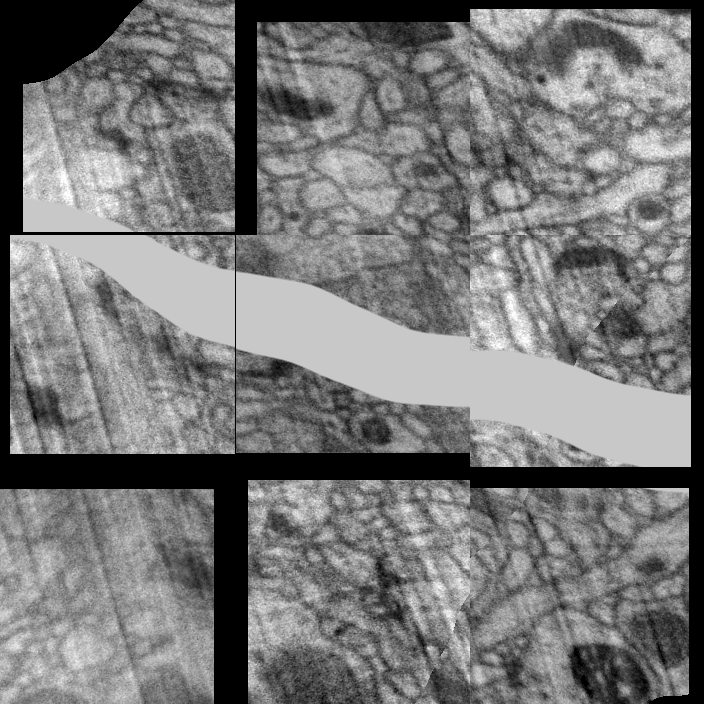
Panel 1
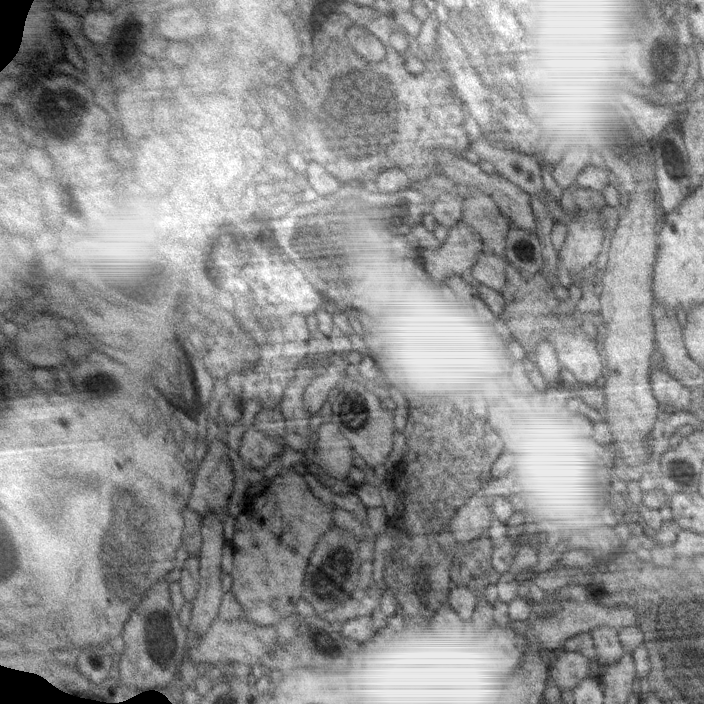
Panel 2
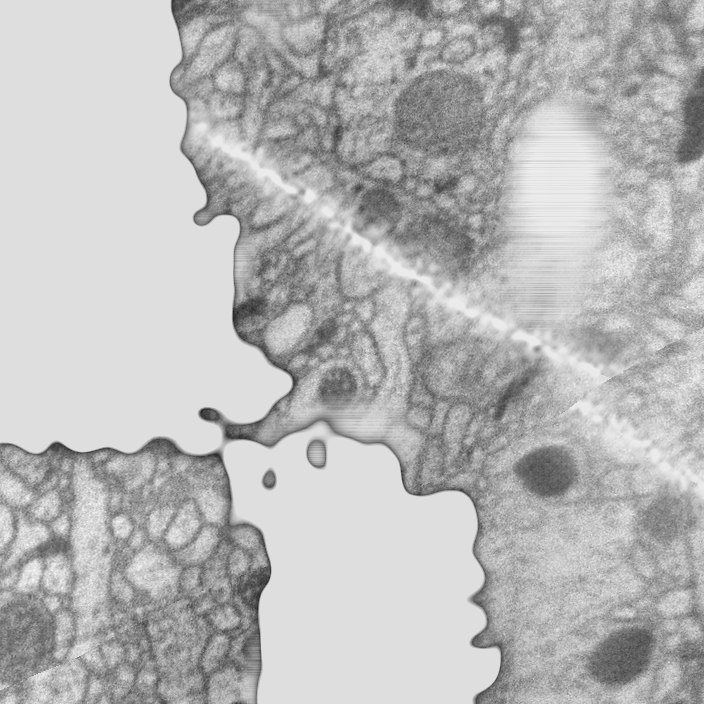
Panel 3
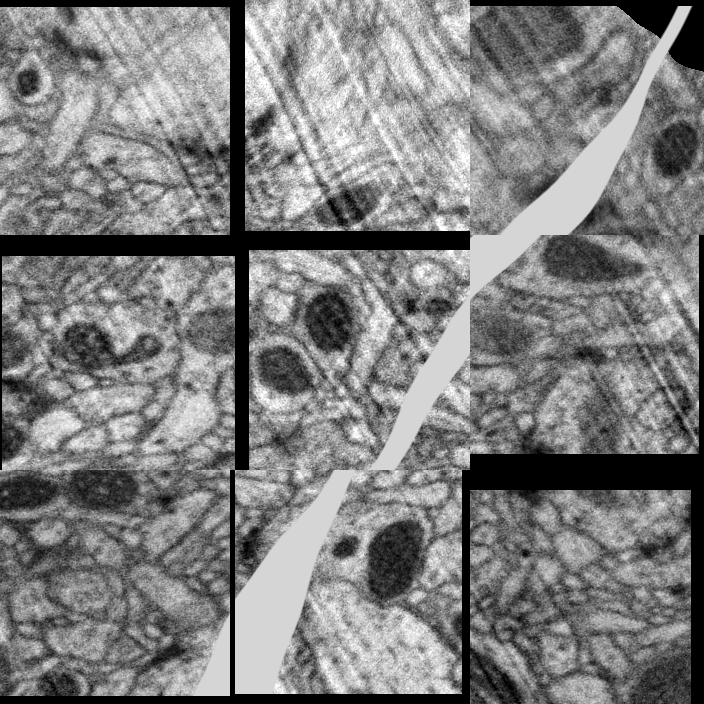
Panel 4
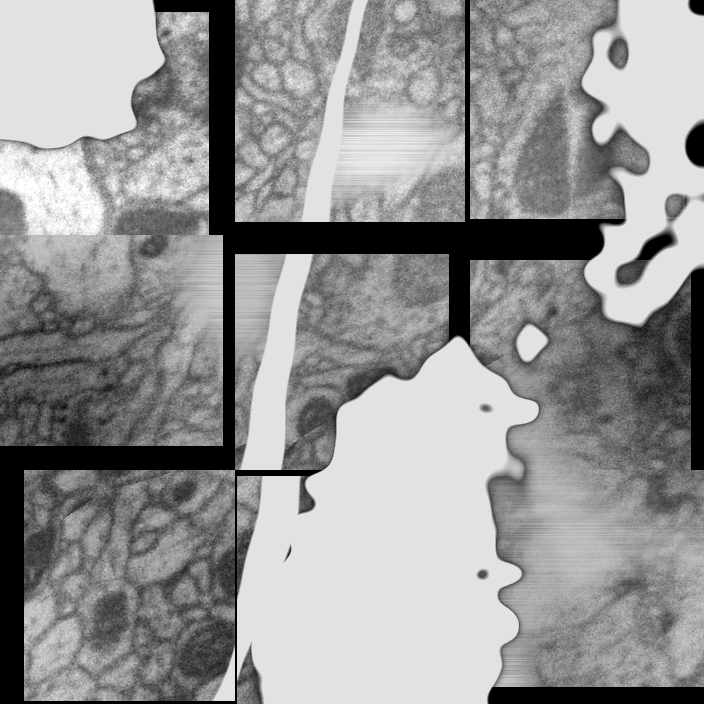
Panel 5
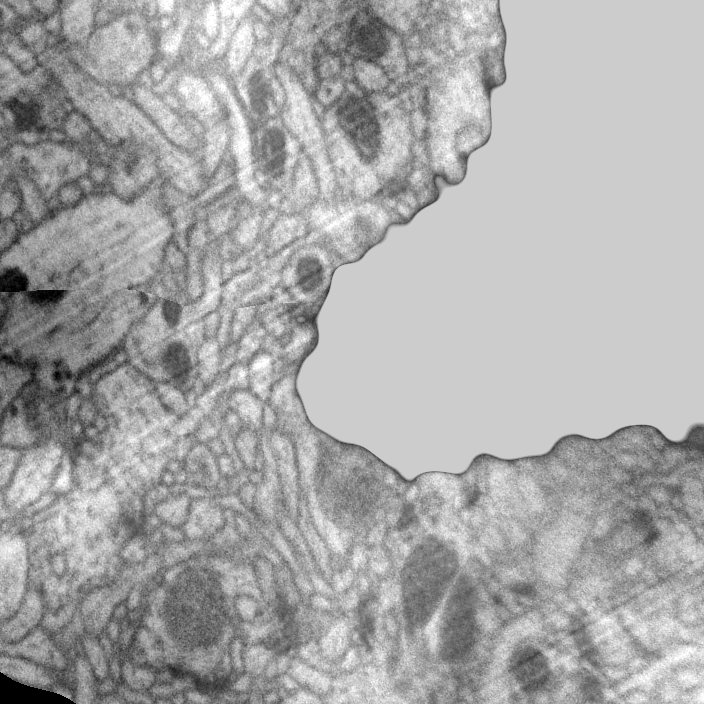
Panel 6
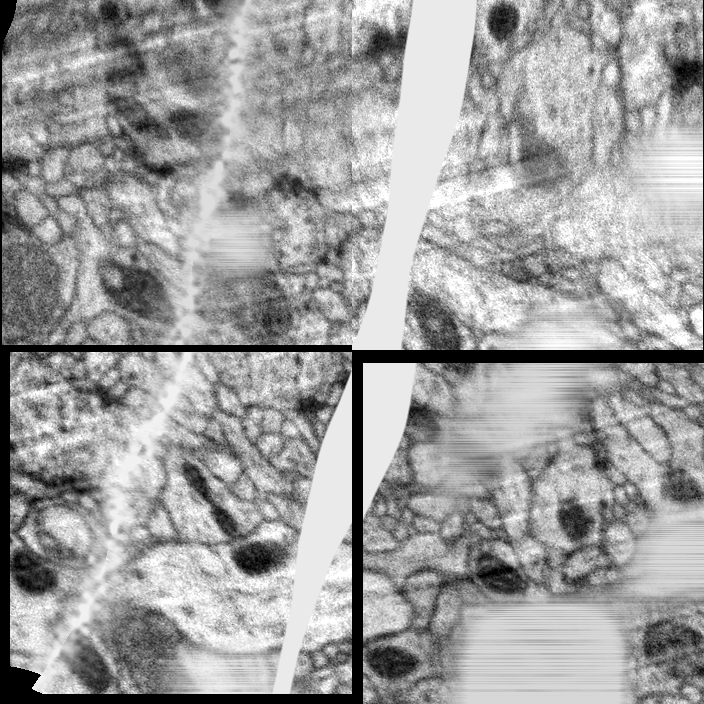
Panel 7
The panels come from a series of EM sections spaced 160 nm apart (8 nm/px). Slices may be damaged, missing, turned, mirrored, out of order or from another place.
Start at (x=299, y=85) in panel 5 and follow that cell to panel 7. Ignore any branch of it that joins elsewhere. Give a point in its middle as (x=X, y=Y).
(x=113, y=333)

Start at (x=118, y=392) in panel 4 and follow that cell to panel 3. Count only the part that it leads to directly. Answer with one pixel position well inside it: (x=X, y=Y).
(x=200, y=549)

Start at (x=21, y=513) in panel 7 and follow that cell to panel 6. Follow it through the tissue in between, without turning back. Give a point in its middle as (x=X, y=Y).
(x=3, y=458)

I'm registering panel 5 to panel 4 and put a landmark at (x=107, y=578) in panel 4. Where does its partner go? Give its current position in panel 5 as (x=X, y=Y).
(x=0, y=397)

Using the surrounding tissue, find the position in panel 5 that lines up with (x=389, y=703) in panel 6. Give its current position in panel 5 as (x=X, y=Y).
(x=576, y=40)

